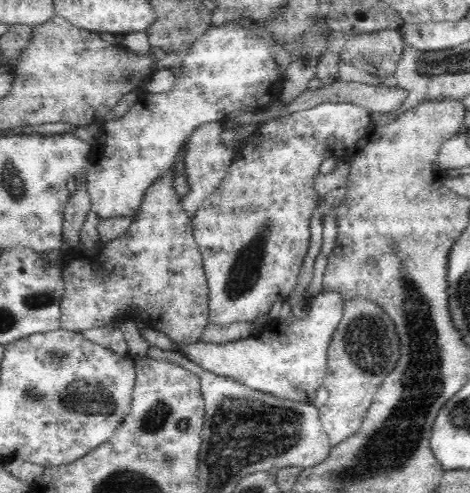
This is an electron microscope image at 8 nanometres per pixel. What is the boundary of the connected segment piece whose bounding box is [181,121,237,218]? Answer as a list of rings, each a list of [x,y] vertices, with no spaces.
[[[214,121],[198,126],[188,142],[184,144],[185,150],[185,170],[188,179],[188,185],[190,185],[190,192],[186,198],[181,198],[184,210],[187,210],[188,216],[191,218],[196,215],[198,208],[202,205],[202,202],[210,196],[213,192],[216,192],[219,184],[224,180],[224,176],[230,168],[233,160],[237,157],[237,152],[232,150],[232,146],[225,146],[220,140],[220,134],[223,131],[223,121]]]

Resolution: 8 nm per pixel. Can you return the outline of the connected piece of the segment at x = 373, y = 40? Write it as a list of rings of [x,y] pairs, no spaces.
[[[384,29],[348,36],[340,50],[340,58],[346,64],[370,69],[372,74],[384,79],[394,76],[403,50],[400,30]]]

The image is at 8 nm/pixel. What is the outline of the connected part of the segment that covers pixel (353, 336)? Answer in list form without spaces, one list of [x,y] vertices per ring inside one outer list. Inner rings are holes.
[[[361,296],[345,301],[342,320],[327,352],[327,373],[323,384],[328,398],[319,408],[322,428],[330,437],[332,447],[358,432],[376,391],[396,368],[400,353],[400,338],[394,321],[378,303]]]

